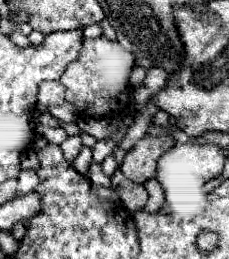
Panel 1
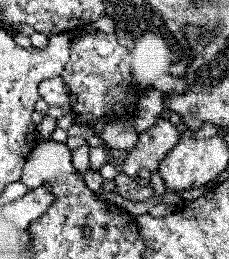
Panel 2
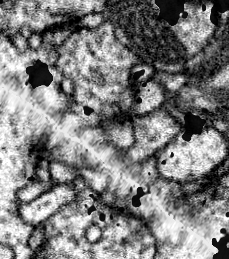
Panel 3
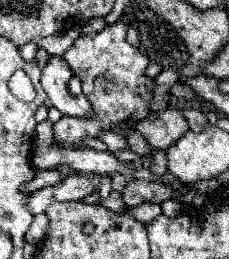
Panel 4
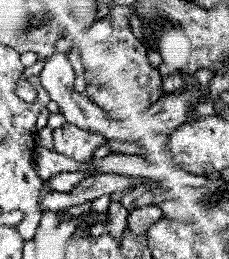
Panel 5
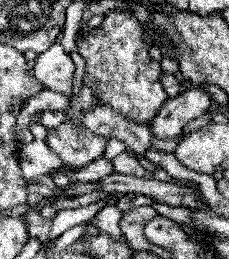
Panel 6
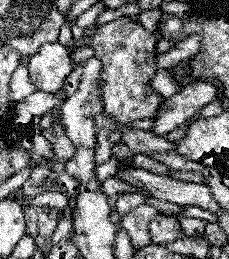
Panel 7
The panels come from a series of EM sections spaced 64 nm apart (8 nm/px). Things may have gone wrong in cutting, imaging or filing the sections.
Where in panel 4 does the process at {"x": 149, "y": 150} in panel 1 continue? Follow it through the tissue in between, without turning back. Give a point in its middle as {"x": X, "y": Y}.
{"x": 162, "y": 128}

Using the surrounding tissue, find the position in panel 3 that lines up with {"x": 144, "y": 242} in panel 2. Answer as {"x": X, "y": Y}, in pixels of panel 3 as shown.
{"x": 151, "y": 245}

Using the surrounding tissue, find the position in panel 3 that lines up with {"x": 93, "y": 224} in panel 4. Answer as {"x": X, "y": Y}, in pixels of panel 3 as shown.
{"x": 100, "y": 228}

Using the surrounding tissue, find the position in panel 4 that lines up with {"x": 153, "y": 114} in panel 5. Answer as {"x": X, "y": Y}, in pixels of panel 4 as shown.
{"x": 155, "y": 119}

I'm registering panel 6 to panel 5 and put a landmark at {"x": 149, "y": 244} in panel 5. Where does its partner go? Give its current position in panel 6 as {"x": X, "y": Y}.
{"x": 144, "y": 237}

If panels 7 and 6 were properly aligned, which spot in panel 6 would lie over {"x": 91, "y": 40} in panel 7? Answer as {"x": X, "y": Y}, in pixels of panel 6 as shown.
{"x": 90, "y": 35}

